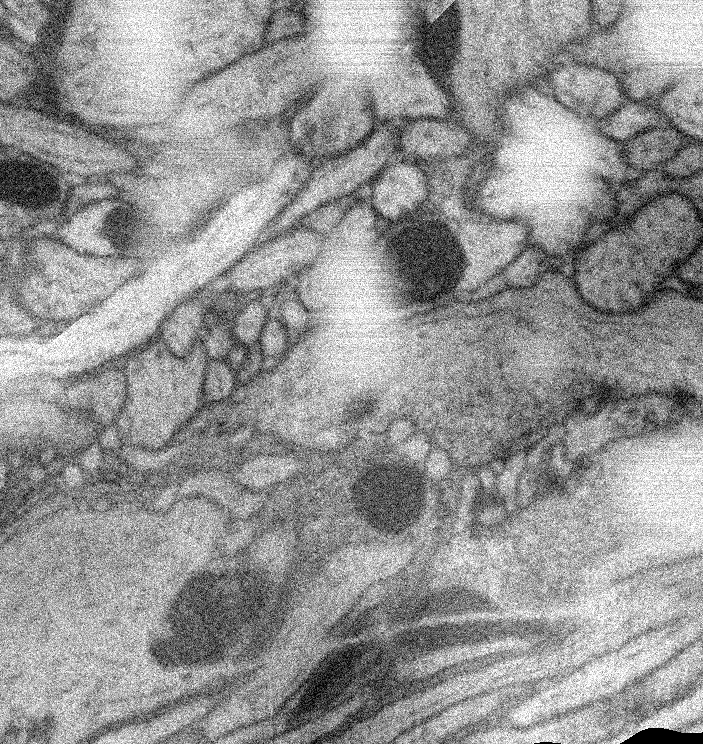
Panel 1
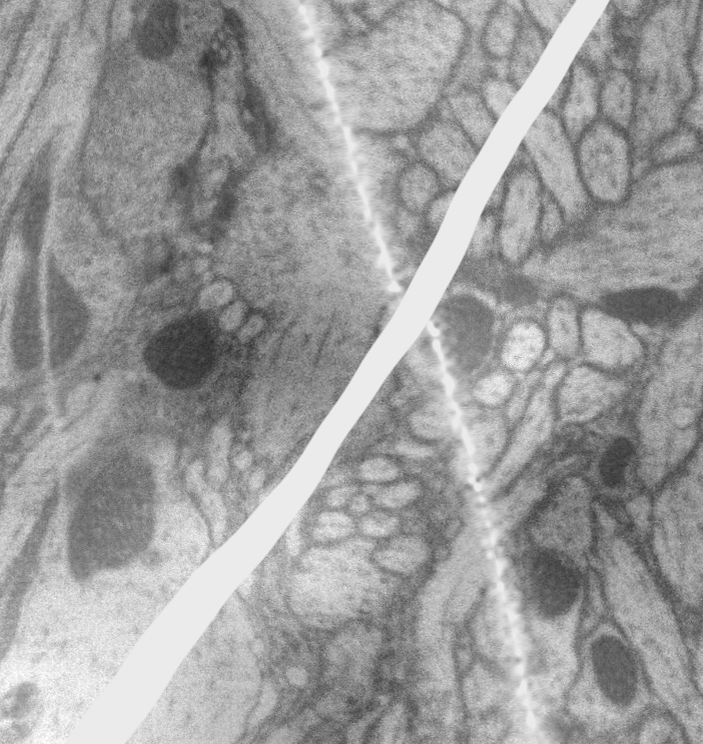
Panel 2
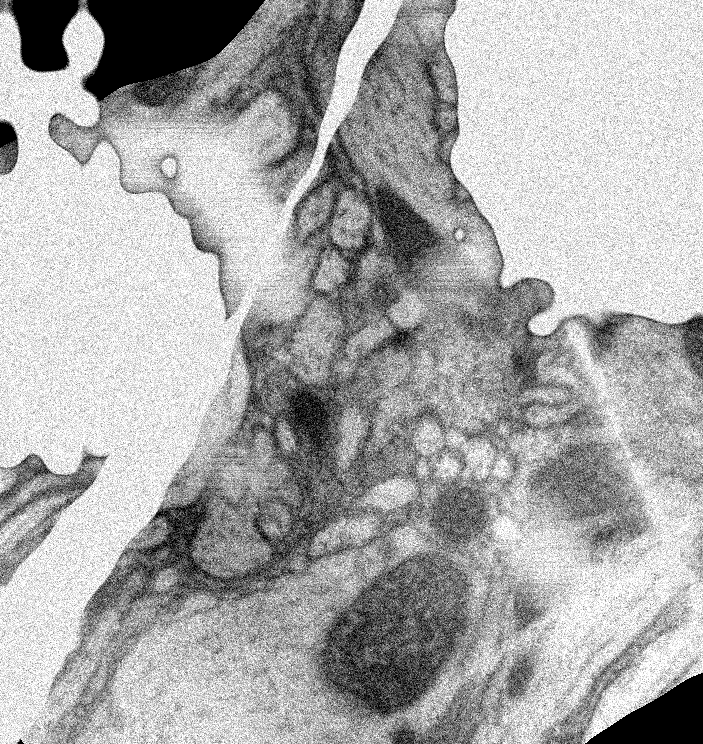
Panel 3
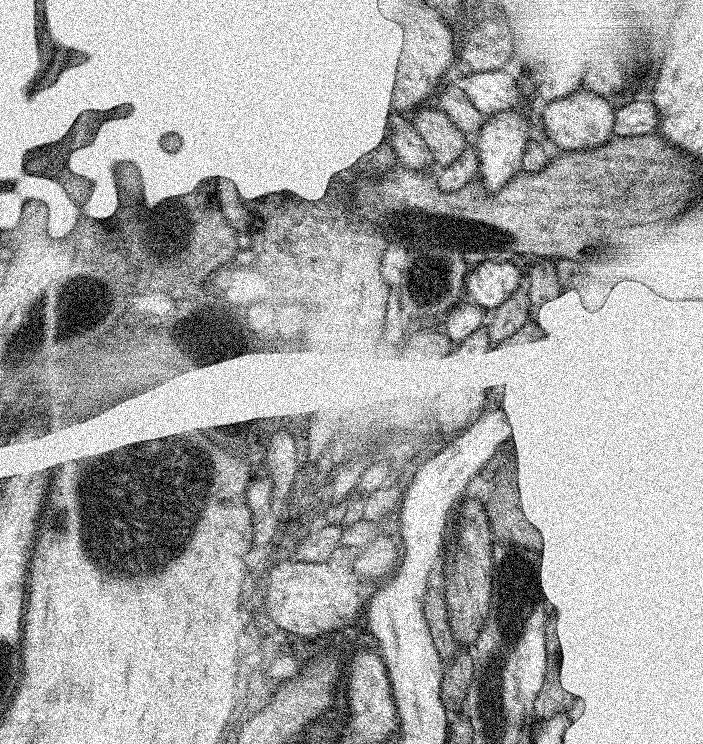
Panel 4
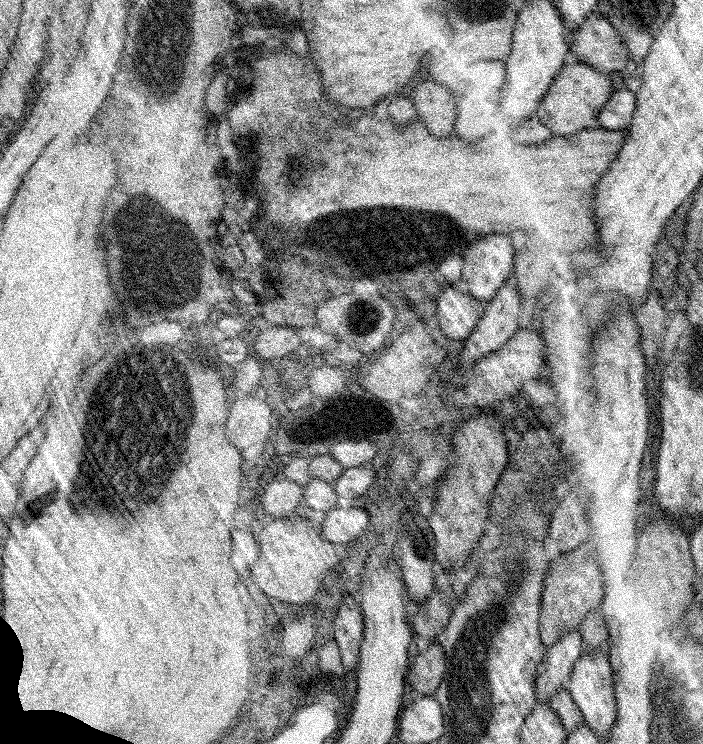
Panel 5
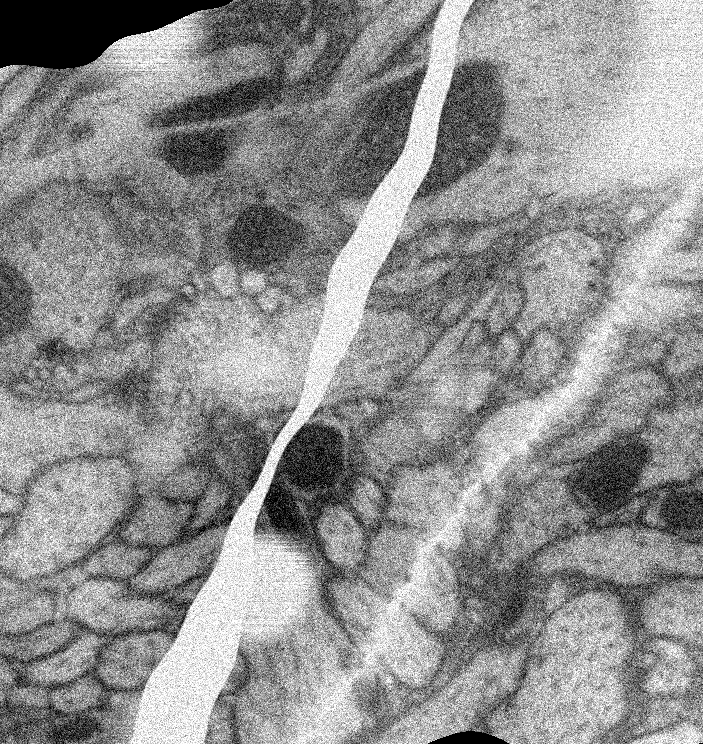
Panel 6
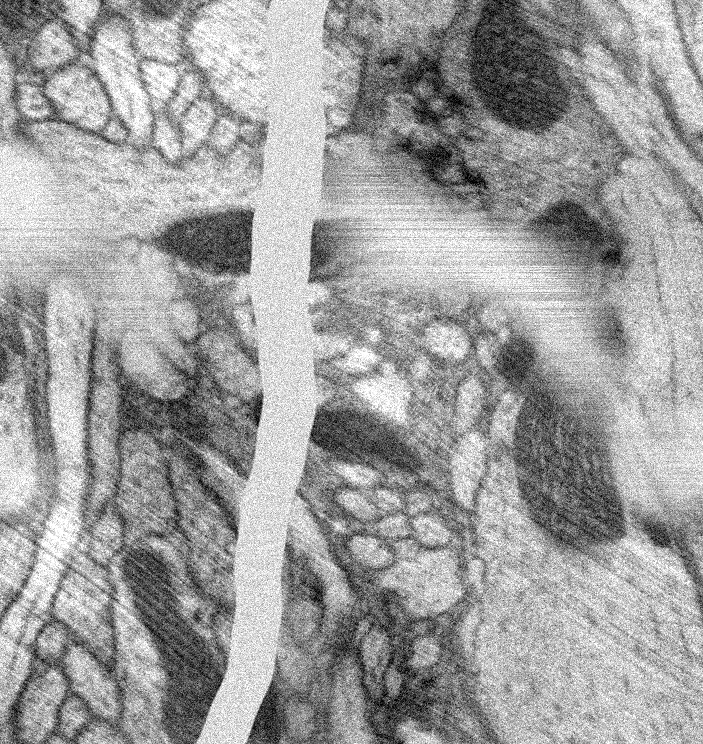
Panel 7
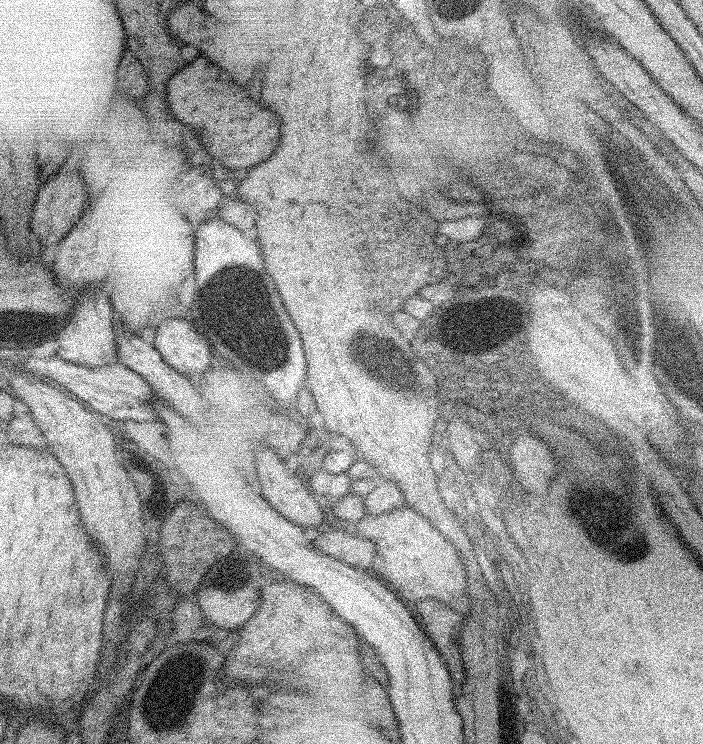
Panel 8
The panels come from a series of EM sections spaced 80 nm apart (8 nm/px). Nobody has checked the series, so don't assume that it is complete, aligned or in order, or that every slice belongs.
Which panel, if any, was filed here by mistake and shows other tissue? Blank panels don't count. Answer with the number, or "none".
none

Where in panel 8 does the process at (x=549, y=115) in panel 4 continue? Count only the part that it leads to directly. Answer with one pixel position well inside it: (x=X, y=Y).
(x=58, y=205)

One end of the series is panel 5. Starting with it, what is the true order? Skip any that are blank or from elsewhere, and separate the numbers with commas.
5, 7, 3, 4, 6, 2, 1, 8

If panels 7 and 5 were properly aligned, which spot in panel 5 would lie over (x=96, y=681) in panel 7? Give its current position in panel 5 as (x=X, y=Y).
(x=550, y=681)

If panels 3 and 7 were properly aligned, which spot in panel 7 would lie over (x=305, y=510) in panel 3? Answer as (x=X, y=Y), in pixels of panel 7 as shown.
(x=430, y=500)

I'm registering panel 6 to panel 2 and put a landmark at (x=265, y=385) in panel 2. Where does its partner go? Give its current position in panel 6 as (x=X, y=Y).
(x=372, y=321)

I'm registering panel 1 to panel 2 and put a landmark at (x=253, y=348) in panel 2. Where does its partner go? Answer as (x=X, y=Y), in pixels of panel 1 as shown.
(x=379, y=430)

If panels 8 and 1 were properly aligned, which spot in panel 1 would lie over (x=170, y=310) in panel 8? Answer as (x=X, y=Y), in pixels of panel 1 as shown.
(x=431, y=187)

